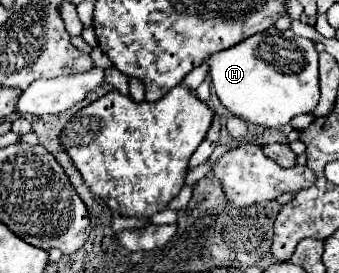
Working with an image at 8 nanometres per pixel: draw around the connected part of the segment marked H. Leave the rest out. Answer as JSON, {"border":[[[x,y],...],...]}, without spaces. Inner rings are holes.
{"border":[[[276,27],[266,29],[264,33],[256,33],[240,41],[240,45],[232,45],[220,53],[212,53],[206,63],[210,67],[208,75],[212,79],[214,91],[222,105],[236,117],[254,125],[284,127],[292,117],[310,113],[318,105],[318,51],[314,49],[314,43],[310,39],[304,39],[292,31],[278,31]]]}

